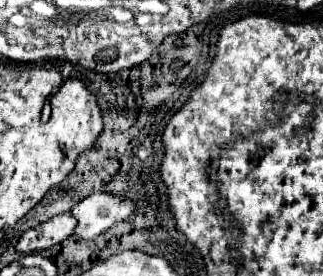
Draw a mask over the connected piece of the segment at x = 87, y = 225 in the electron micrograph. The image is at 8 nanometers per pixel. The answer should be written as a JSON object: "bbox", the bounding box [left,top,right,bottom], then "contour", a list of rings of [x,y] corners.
{"bbox":[72,192,136,240],"contour":[[[96,192],[78,202],[72,208],[72,214],[78,220],[76,236],[92,240],[116,222],[126,220],[136,210],[136,204],[126,196],[114,196],[108,192]]]}

